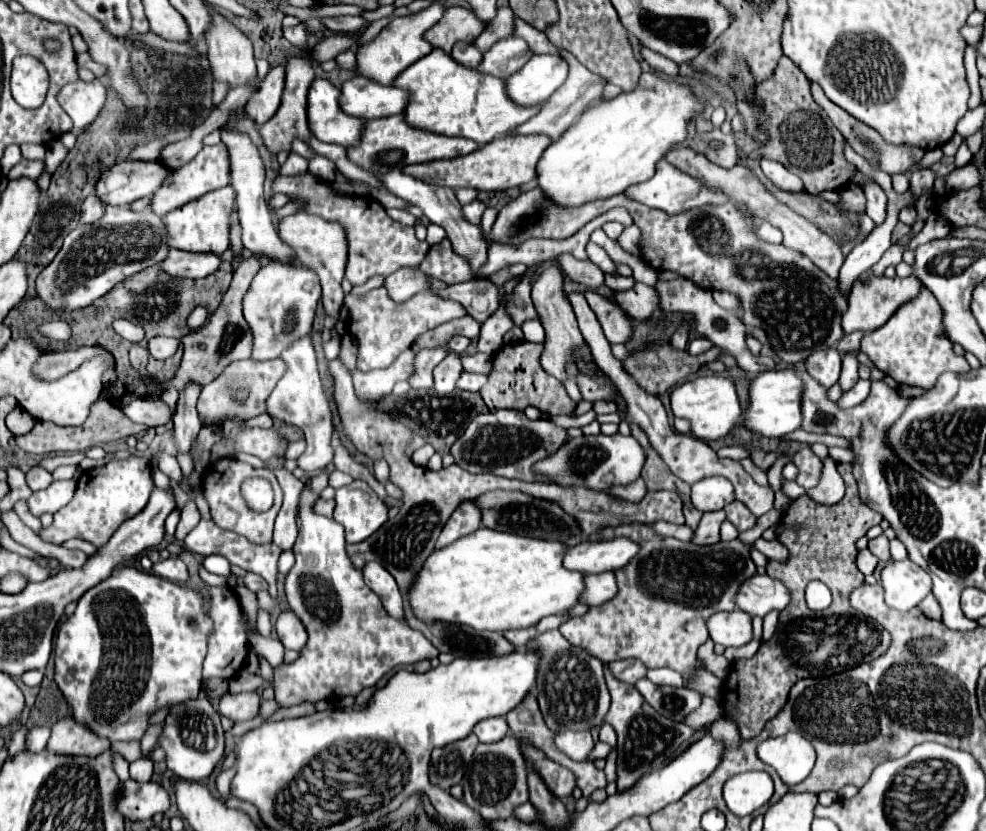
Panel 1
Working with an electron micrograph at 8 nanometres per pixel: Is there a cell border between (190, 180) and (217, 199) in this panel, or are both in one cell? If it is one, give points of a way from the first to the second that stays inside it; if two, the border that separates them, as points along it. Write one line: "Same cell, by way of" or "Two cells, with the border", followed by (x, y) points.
Two cells, with the border (161, 217), (177, 207), (185, 206), (188, 202), (201, 198), (212, 190), (219, 190), (229, 185)

